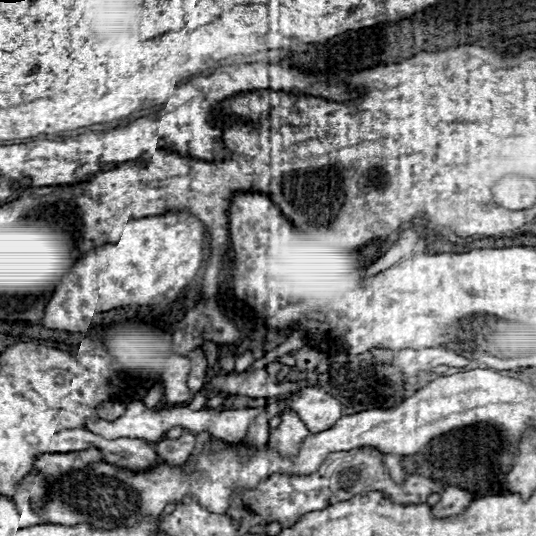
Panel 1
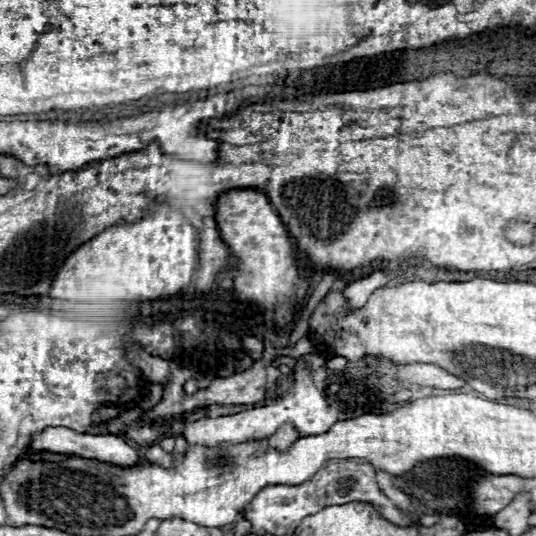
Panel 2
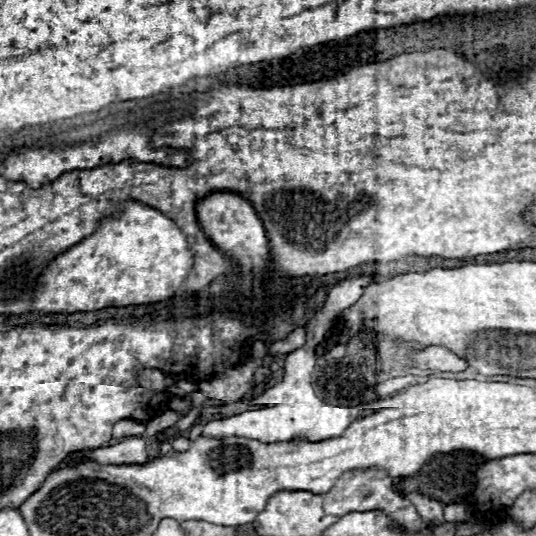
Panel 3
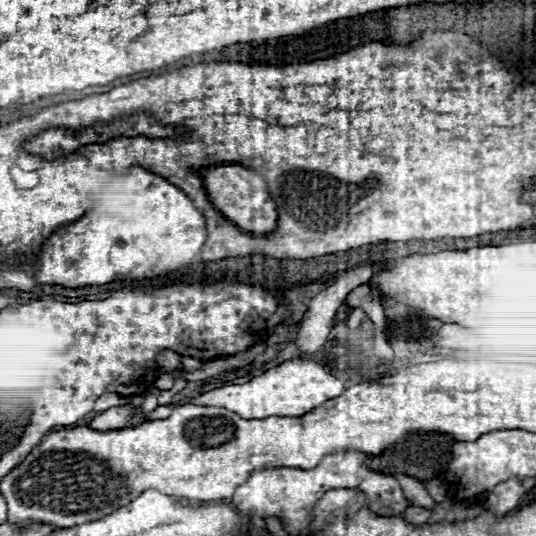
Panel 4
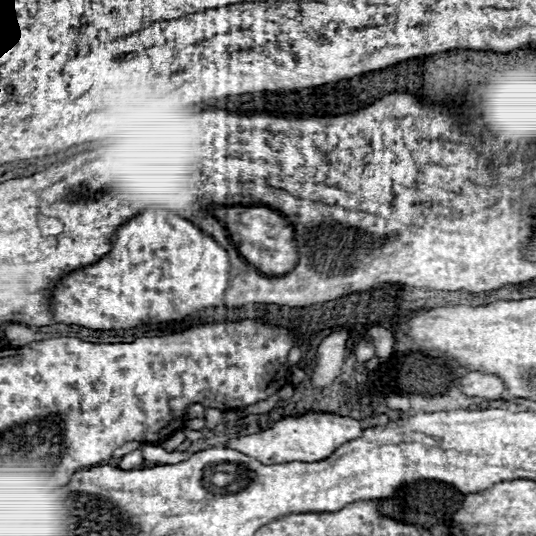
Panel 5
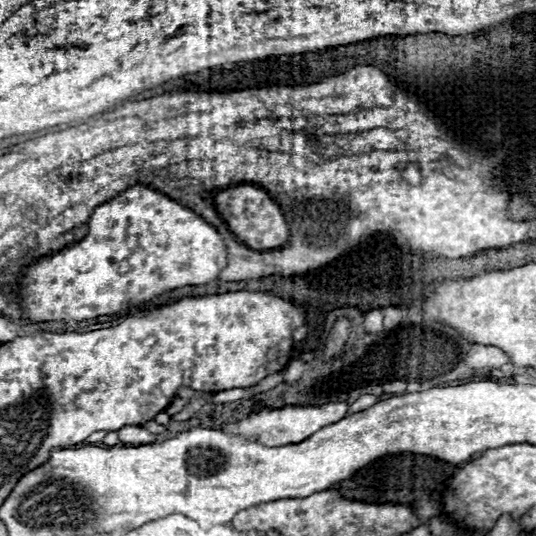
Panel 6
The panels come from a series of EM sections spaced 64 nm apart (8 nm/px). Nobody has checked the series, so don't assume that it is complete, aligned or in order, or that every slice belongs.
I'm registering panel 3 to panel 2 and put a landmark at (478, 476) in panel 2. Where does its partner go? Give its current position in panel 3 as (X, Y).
(495, 460)

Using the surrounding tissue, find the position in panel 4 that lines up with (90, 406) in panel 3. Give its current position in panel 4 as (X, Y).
(73, 378)

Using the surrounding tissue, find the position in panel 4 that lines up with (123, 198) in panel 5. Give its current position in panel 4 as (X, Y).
(102, 152)

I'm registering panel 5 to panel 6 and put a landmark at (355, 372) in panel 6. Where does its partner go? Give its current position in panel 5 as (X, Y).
(358, 389)

